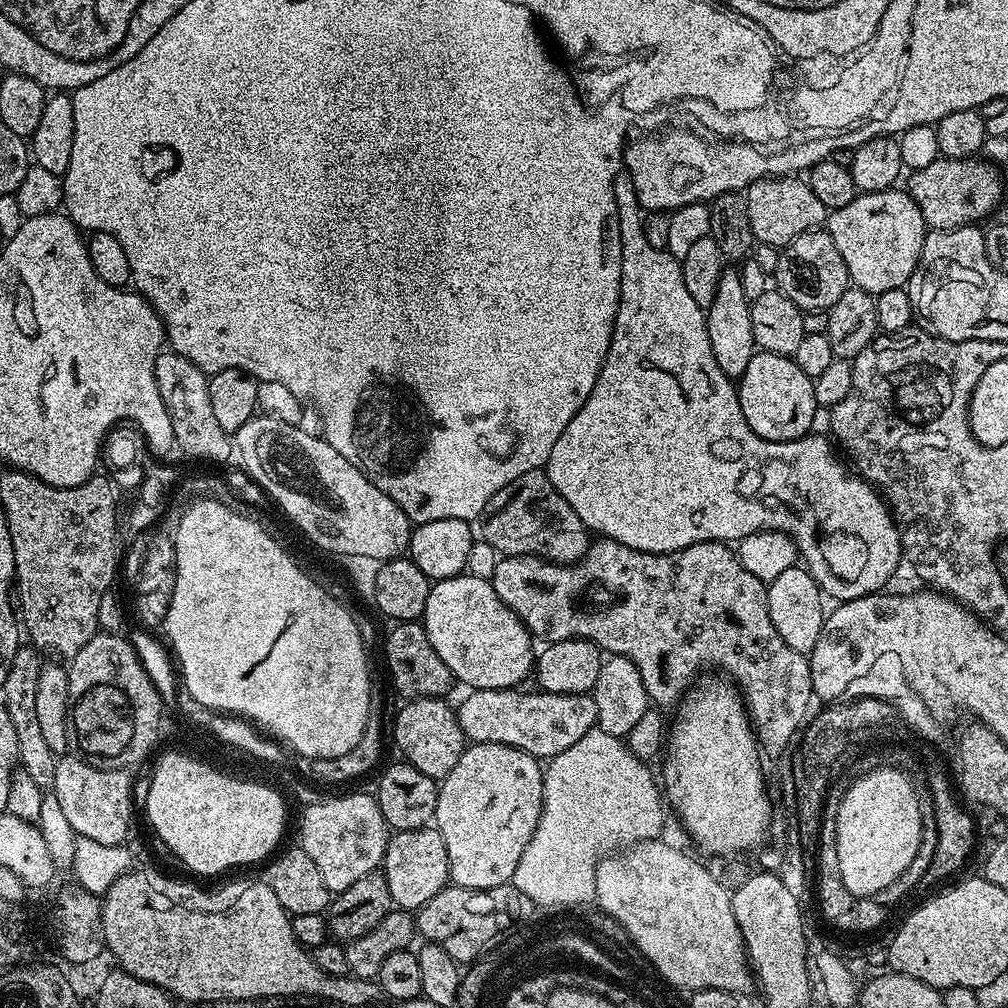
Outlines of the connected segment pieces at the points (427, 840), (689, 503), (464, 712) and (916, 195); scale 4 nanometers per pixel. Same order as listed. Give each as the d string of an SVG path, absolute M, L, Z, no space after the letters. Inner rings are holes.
M434 827L419 828L418 830L406 830L396 832L388 841L388 848L384 851L384 863L382 871L386 878L386 886L390 886L392 903L400 910L419 910L423 908L434 894L438 894L443 888L449 887L448 855L446 854L446 842L442 842L442 834Z
M621 170L613 179L612 186L618 206L618 230L622 238L620 305L610 338L610 350L598 374L598 382L594 382L594 390L590 390L590 398L586 398L582 410L578 410L578 414L570 418L570 426L566 426L562 438L554 442L554 450L550 450L546 471L554 490L558 490L558 494L562 494L566 502L570 502L570 510L574 510L578 518L582 518L589 533L600 538L617 540L634 550L673 552L682 550L686 546L694 546L698 542L711 540L739 542L747 536L753 536L755 532L781 532L796 545L799 559L806 565L808 573L814 577L816 585L825 597L833 596L833 601L843 602L871 596L887 589L884 587L891 582L896 567L902 564L902 549L900 530L896 526L891 507L886 503L885 497L863 476L850 470L827 435L809 434L801 436L798 440L767 440L754 434L754 430L750 430L750 422L746 422L746 414L742 414L737 385L729 376L722 374L718 362L714 362L714 350L710 346L705 309L700 308L698 302L694 302L694 298L690 298L690 293L686 291L686 282L682 282L680 261L672 257L667 250L652 248L650 242L646 242L645 217L638 202L636 187L628 177L627 171Z
M479 688L469 691L466 700L456 708L465 739L475 744L505 744L537 758L551 758L562 754L562 750L570 750L582 734L597 727L598 706L591 695L520 691L524 690Z
M943 158L936 159L922 169L913 171L908 177L908 185L906 191L909 196L914 198L914 202L918 206L918 210L922 210L922 218L925 225L933 232L941 232L942 230L954 230L961 228L967 224L975 225L976 220L980 220L983 216L988 215L996 208L996 203L1000 200L1004 188L1000 185L1001 170L995 163L989 162L984 158L969 158L967 160L946 160Z

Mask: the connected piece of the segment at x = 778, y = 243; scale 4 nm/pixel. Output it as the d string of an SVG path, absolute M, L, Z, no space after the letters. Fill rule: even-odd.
M791 175L768 176L748 185L746 195L753 241L781 249L798 238L798 234L819 229L825 223L826 209L822 202L808 182L796 179L800 178Z

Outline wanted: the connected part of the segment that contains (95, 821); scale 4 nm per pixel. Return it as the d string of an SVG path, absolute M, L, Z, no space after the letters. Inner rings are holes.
M64 754L57 759L54 770L54 782L51 791L56 792L56 804L60 807L60 812L64 815L64 820L77 833L77 837L94 842L102 842L106 846L124 844L127 841L128 831L132 828L132 776L127 767L106 768L110 766L100 766L95 768L92 764L87 764L84 760L79 760L73 754Z

